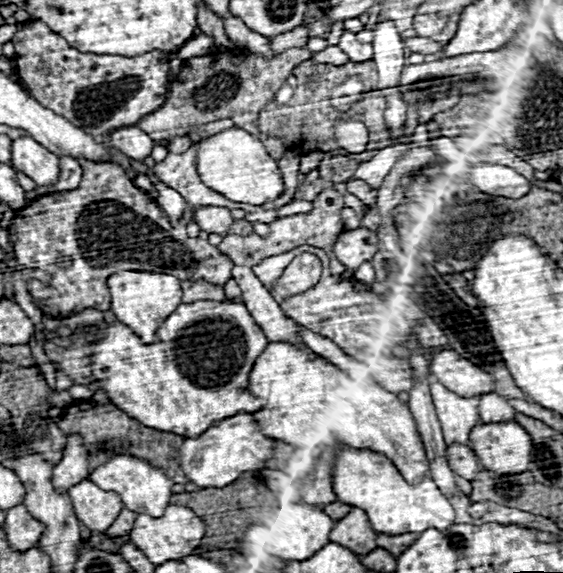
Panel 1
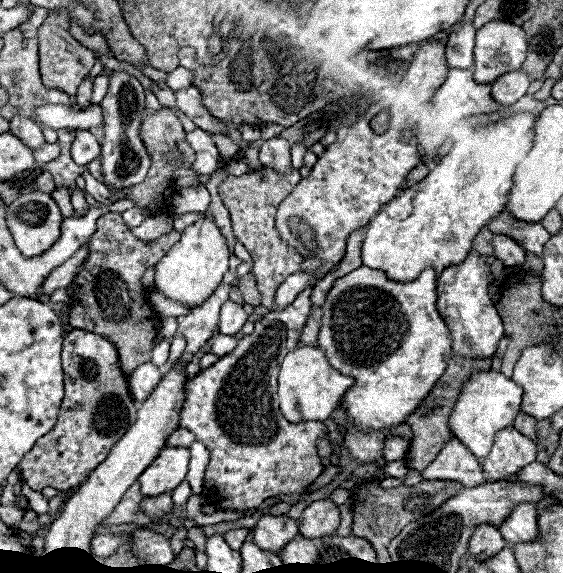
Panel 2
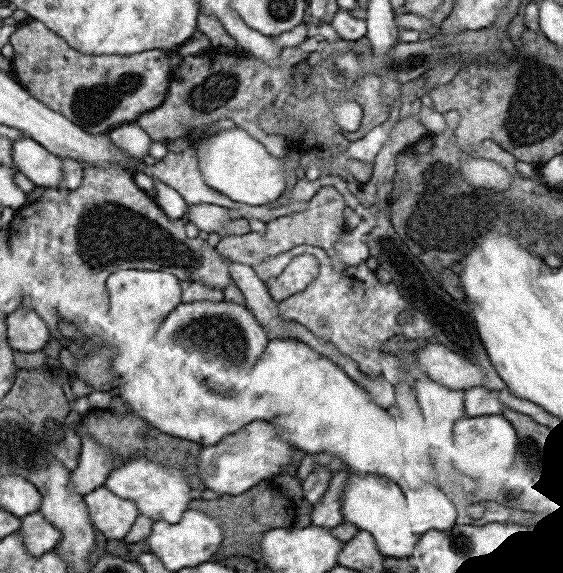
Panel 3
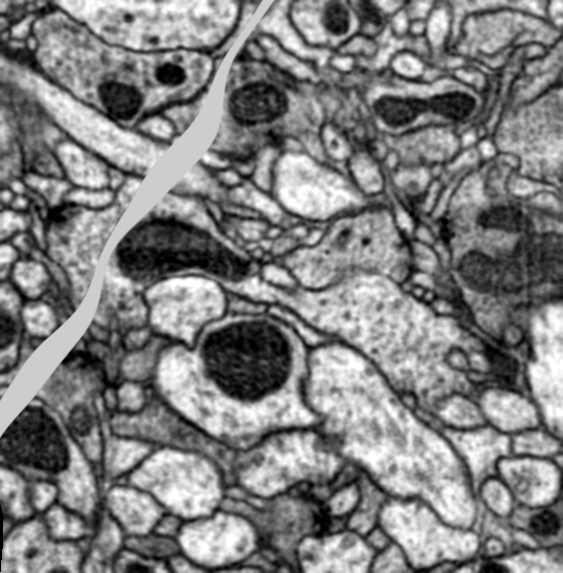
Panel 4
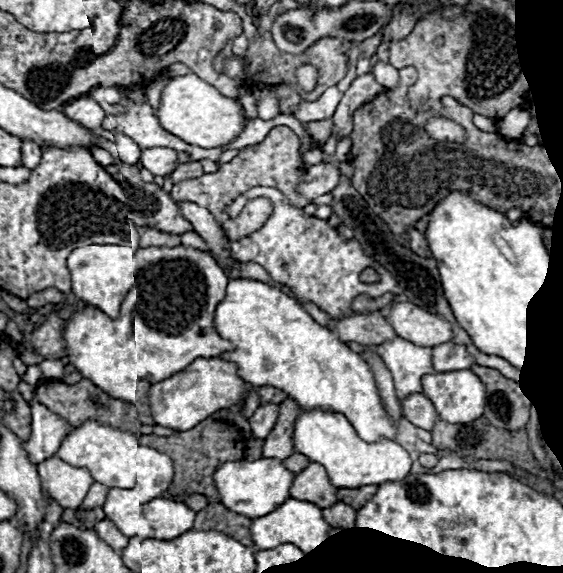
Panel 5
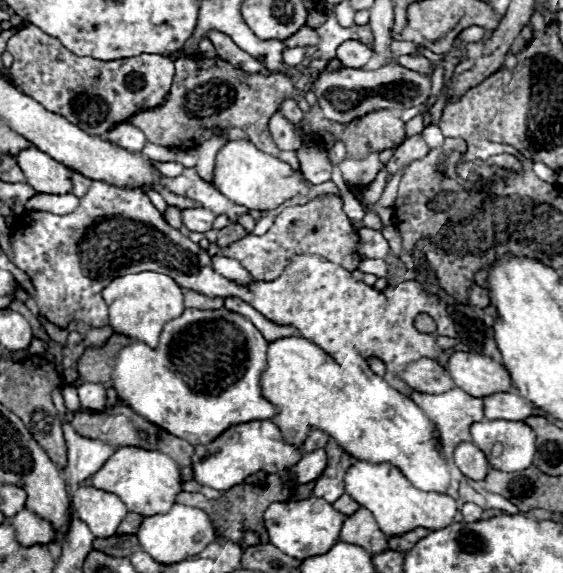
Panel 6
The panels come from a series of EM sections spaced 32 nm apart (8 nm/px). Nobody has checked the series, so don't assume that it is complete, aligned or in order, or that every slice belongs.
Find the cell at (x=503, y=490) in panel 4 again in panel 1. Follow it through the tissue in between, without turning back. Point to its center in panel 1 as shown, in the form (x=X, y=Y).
(x=463, y=460)

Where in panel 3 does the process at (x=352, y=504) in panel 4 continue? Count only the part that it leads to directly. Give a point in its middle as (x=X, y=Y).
(x=315, y=487)

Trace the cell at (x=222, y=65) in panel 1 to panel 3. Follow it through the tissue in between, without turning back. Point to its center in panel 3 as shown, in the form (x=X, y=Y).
(x=212, y=87)

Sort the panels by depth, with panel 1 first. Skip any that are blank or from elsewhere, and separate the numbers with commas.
1, 3, 5, 2, 6, 4

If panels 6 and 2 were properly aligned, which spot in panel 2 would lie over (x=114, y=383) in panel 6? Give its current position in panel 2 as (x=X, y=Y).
(x=385, y=423)

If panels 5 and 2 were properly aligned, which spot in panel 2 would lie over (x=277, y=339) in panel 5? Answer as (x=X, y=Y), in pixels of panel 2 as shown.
(x=427, y=224)

